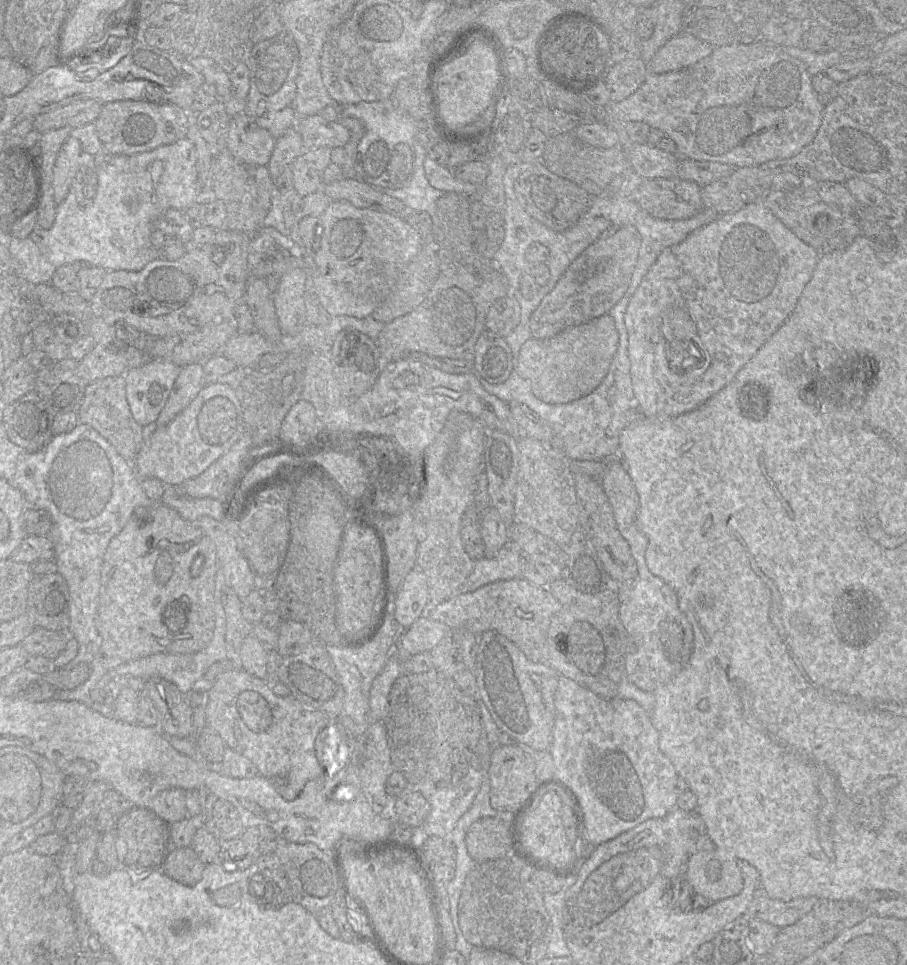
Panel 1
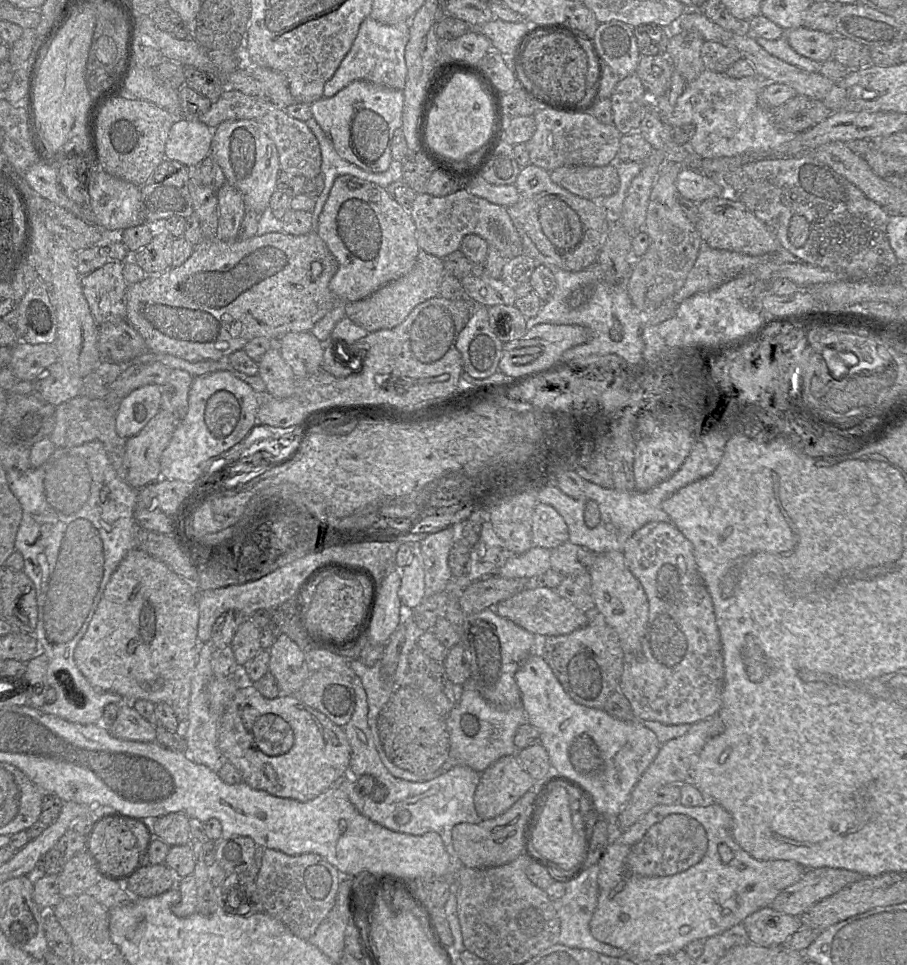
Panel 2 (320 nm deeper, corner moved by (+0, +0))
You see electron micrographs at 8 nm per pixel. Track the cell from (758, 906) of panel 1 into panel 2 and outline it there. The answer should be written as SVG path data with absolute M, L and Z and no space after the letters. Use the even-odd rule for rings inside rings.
M845 869L807 870L798 882L775 898L771 907L787 915L801 916L816 903L863 878L862 874Z

